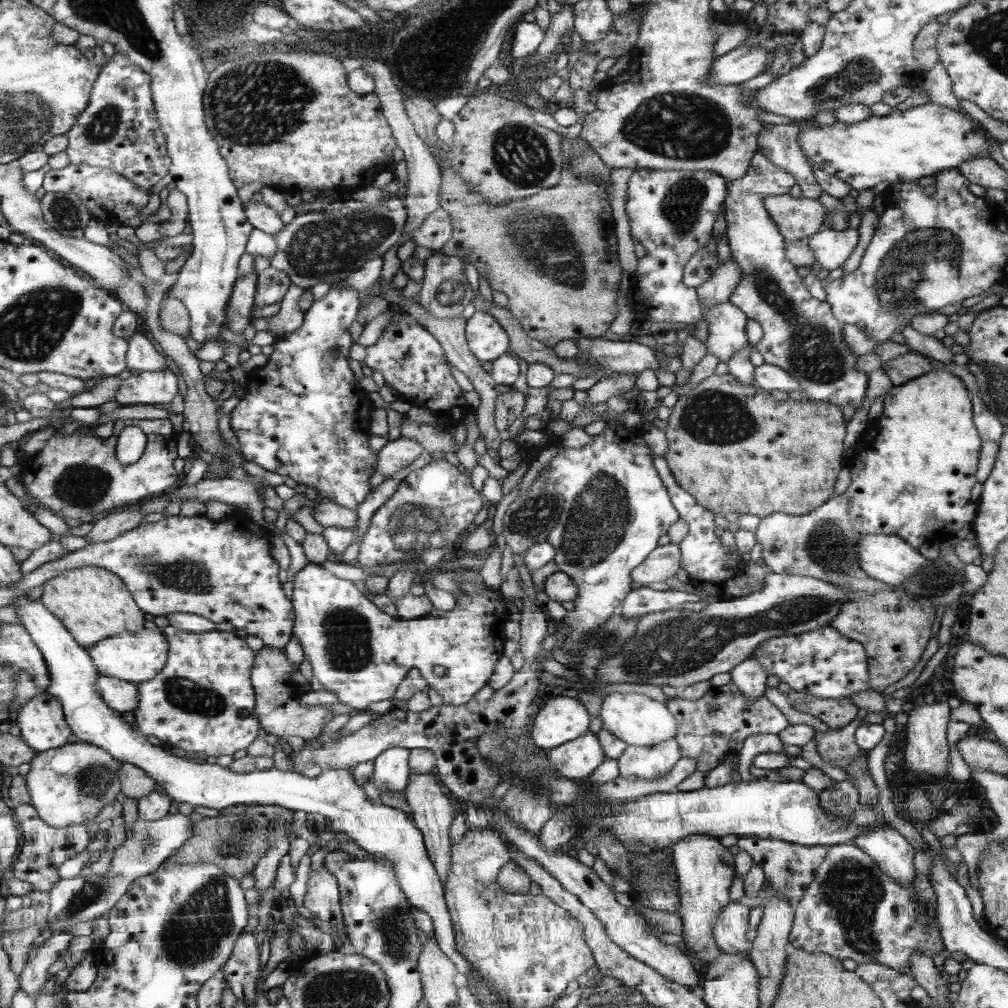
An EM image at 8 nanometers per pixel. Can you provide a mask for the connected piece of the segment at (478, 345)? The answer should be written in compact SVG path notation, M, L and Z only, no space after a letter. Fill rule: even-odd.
M476 309L473 316L467 319L465 339L470 353L482 363L497 361L498 358L504 357L510 348L510 338L507 331L493 315L483 310Z

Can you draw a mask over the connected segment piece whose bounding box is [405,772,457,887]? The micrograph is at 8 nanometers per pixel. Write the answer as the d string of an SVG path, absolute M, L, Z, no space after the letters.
M410 772L408 777L408 784L405 788L405 796L410 808L412 809L412 814L414 817L413 822L416 824L418 830L420 830L424 836L425 846L429 851L429 857L434 862L437 873L440 875L442 883L445 887L445 879L448 878L449 870L451 867L451 843L449 828L452 824L452 820L454 820L454 812L457 806L452 805L446 795L442 793L439 781L440 780L434 777L434 772L430 772L428 774L416 774Z

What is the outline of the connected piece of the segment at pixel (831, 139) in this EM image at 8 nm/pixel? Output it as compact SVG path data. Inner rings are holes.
M928 103L922 104L922 106L918 106L906 111L898 111L897 109L893 109L892 113L888 116L875 116L873 115L868 120L864 122L856 122L856 123L845 123L836 121L836 124L832 124L830 126L826 125L818 125L816 122L801 122L798 130L798 146L802 148L802 152L809 158L810 162L816 163L824 172L829 172L834 176L840 178L840 180L846 181L851 188L854 188L858 191L866 190L866 188L871 188L876 186L879 182L914 182L923 176L931 176L931 174L941 173L943 170L954 170L959 169L963 162L970 160L973 156L989 156L990 155L990 142L986 140L986 134L984 132L980 132L980 130L976 130L976 126L974 123L977 120L972 119L968 114L960 114L960 112L956 110L952 110L948 106L939 106L937 103Z

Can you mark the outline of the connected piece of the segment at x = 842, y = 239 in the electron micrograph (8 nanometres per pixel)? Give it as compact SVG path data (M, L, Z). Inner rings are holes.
M824 227L818 234L805 239L814 251L816 260L824 270L831 271L843 268L858 244L858 229L828 229Z

